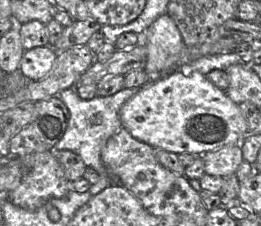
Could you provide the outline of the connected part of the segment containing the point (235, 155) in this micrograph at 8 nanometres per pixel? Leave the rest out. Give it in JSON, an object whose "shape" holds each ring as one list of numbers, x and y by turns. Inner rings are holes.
{"shape":[[240,144,225,145,219,149,209,151,202,156,205,173,220,177,235,174,244,160]]}

